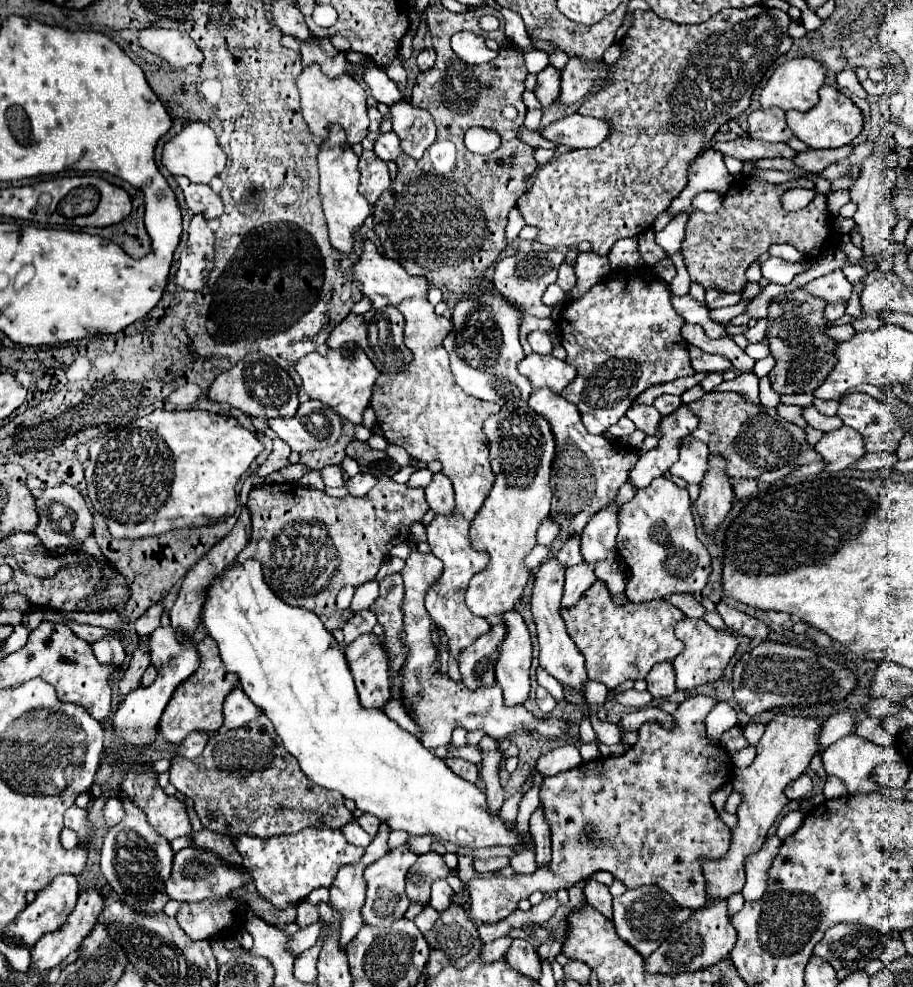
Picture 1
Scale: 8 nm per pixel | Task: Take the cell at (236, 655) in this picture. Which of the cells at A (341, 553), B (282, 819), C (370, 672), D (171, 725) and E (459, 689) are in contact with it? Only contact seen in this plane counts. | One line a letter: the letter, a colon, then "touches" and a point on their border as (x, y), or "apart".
A: touches (280, 598)
B: touches (297, 761)
C: touches (354, 683)
D: touches (222, 659)
E: touches (424, 745)

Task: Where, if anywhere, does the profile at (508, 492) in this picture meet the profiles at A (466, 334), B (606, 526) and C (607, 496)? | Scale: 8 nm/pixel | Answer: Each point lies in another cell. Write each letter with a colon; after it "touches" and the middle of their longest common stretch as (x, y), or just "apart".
A: touches (513, 408)
B: apart
C: touches (554, 453)

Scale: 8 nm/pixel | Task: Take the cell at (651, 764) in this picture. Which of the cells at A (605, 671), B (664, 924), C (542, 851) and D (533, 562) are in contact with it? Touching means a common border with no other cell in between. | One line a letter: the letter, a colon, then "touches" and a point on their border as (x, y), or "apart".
A: apart
B: touches (666, 893)
C: touches (551, 835)
D: apart

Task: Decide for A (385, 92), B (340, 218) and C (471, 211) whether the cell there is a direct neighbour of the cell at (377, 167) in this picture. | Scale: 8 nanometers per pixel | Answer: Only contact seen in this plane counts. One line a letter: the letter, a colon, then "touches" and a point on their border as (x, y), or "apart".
A: apart
B: touches (359, 183)
C: touches (382, 192)

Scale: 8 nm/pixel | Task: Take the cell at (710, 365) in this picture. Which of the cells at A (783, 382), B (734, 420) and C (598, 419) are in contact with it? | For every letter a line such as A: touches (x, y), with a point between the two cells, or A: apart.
A: apart
B: apart
C: touches (689, 359)

